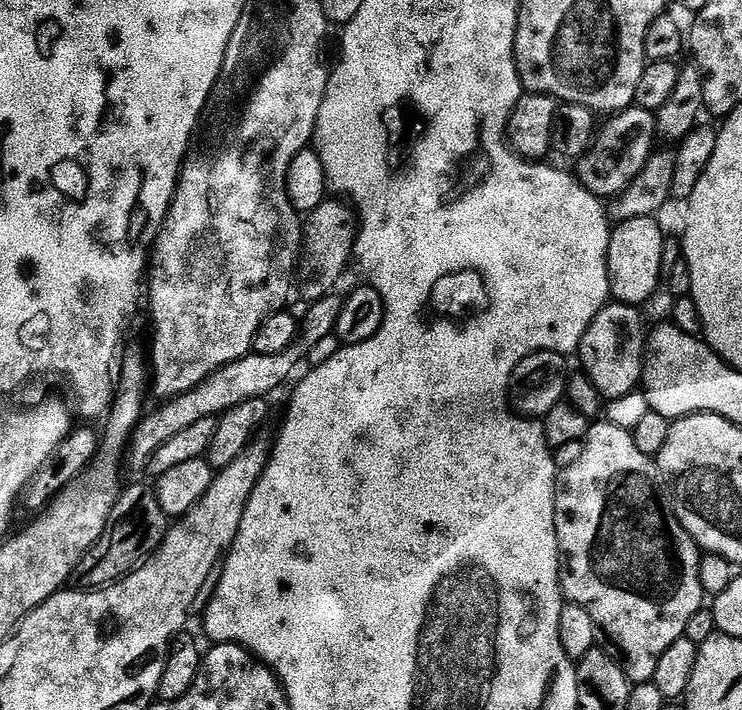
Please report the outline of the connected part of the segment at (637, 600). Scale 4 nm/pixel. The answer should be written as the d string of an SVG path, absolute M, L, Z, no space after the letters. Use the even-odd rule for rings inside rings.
M607 422L593 423L589 427L588 435L583 441L580 450L580 457L565 472L563 469L558 476L556 537L558 538L558 546L562 557L560 587L565 601L590 610L590 618L594 618L597 629L603 635L605 632L616 643L617 649L615 648L615 651L624 665L624 673L628 675L628 679L633 684L647 684L651 681L654 670L658 670L658 658L662 658L662 654L666 654L666 650L670 650L670 646L674 646L674 642L678 642L678 638L684 635L686 622L690 622L690 618L694 618L694 614L698 614L698 610L705 607L706 593L700 581L702 552L696 541L692 539L691 534L680 525L680 519L676 517L675 511L670 507L666 496L666 501L664 501L664 496L660 493L662 477L655 459L642 454L642 450L638 450L638 446L634 446L634 438L631 432L622 430L622 426L614 426Z

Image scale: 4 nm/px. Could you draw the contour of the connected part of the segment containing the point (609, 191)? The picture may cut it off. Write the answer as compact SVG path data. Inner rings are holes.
M630 107L615 113L608 125L601 127L592 148L578 161L578 179L594 195L601 198L616 198L627 190L646 166L657 147L656 117L645 108Z

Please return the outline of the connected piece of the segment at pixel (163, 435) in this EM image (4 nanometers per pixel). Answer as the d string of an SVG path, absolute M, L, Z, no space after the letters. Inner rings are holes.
M327 294L320 300L313 301L307 308L308 313L302 316L302 331L298 337L299 346L293 346L282 354L270 356L257 356L249 354L236 360L233 364L228 364L225 368L220 368L212 376L208 376L204 383L200 384L192 392L186 392L167 401L168 404L161 412L156 412L153 416L148 415L136 425L136 430L132 434L130 449L132 448L132 468L141 474L147 473L148 463L154 453L163 444L170 442L174 434L182 434L182 430L187 430L194 426L194 422L202 422L202 418L221 417L230 411L234 406L242 402L251 400L263 400L271 397L271 392L275 388L280 388L292 376L292 371L300 364L304 352L300 347L312 348L315 344L320 344L324 339L331 337L336 331L336 323L339 315L342 314L345 301L336 297L336 294Z

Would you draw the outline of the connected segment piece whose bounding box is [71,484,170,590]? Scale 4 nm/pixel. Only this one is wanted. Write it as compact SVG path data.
M132 484L125 492L121 491L116 498L116 504L112 508L110 518L104 527L104 533L98 538L98 542L90 551L80 559L76 571L72 573L71 583L80 590L99 590L107 588L109 584L117 584L119 580L138 570L158 550L160 543L164 541L164 535L168 533L170 518L162 510L162 506L156 497L155 487L144 484Z

